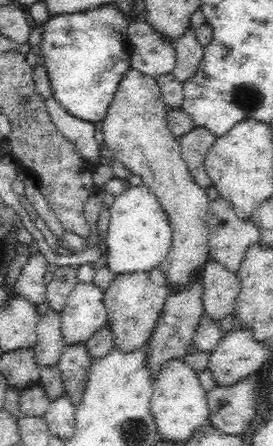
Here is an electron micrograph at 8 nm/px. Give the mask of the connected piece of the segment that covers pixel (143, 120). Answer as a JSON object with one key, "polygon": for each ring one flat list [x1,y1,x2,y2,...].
{"polygon":[[130,68,130,72,123,78,118,92,111,101,107,115,103,118,103,133,105,146,110,150,112,157,122,162,131,174,139,174,143,178,143,186,151,188,151,191,159,198,163,209,169,215,169,224,173,231,173,242,159,267,167,275,169,286,186,285,197,269,201,269,211,258,208,250,210,230,206,214,210,197,205,189,196,185,191,173,188,171,186,160,181,156,181,145,168,126,167,107,157,85,156,79,149,78]]}

